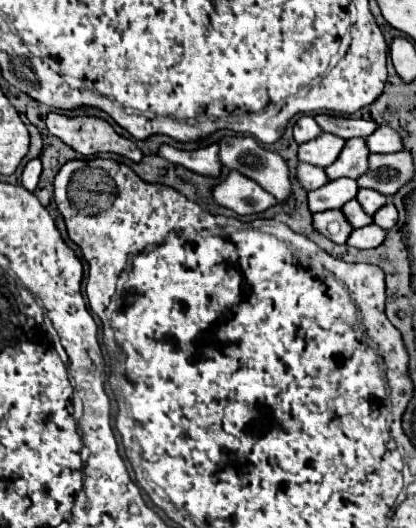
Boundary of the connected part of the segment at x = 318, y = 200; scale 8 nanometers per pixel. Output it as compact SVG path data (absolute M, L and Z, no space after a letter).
M349 178L331 180L329 184L325 184L325 188L317 188L309 192L309 210L315 214L331 208L341 208L349 200L353 200L357 192L359 192L359 186L355 180L349 180Z

